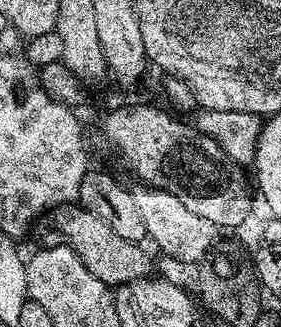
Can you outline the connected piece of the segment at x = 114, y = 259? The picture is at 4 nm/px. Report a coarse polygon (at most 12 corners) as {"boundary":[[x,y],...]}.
{"boundary":[[76,202],[36,228],[46,247],[70,247],[110,289],[150,274],[141,243]]}

